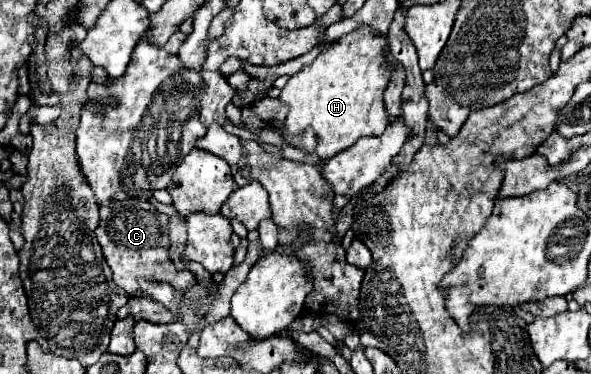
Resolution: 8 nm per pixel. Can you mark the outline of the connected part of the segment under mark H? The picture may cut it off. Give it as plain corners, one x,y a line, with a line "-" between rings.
361,27
361,31
341,37
311,65
305,65
295,77
291,77
279,95
289,109
283,133
301,135
307,129
313,129
317,137
315,153
321,161
349,149
359,137
381,135
389,125
383,107
383,87
387,87
391,77
391,69
385,65
383,47
385,39
381,35

